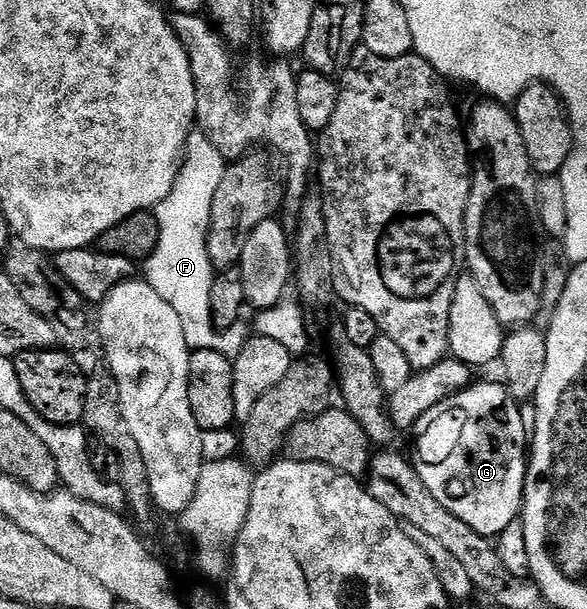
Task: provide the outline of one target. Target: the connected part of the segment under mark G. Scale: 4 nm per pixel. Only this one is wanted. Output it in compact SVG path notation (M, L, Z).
M475 381L458 394L452 394L442 403L426 412L417 422L422 435L414 446L412 461L420 480L428 492L452 512L460 516L468 528L487 536L497 536L513 522L519 521L522 512L522 493L526 487L528 461L528 422L522 419L519 403L515 402L501 381Z

